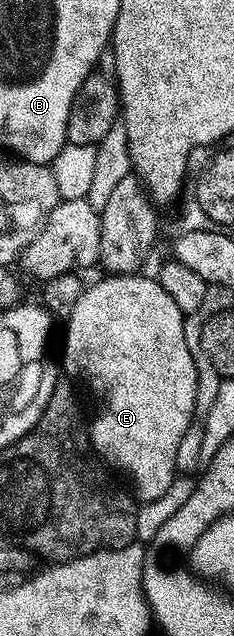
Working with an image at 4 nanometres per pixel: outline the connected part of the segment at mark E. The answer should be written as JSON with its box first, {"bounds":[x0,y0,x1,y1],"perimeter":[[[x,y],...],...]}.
{"bounds":[60,272,196,503],"perimeter":[[[140,272],[105,275],[102,281],[84,286],[64,322],[65,346],[61,349],[60,364],[63,369],[65,364],[70,378],[86,381],[90,391],[101,400],[97,418],[94,421],[92,418],[88,426],[92,452],[106,466],[122,469],[133,480],[132,492],[136,500],[144,503],[159,499],[159,495],[171,487],[177,473],[175,451],[195,411],[196,367],[184,338],[186,314],[182,313],[156,276],[141,276]]]}

